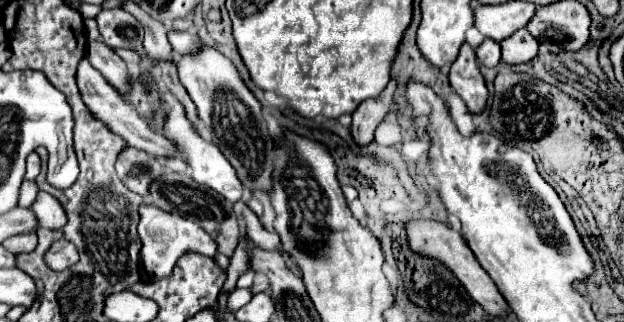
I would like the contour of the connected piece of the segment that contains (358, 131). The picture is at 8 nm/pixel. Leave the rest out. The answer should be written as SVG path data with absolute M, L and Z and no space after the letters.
M390 80L390 84L382 90L380 96L366 100L364 104L360 104L360 108L352 114L352 124L350 124L350 134L354 138L354 142L362 148L368 146L374 138L374 130L376 126L384 120L384 116L390 110L392 104L392 94L396 90L396 82Z

